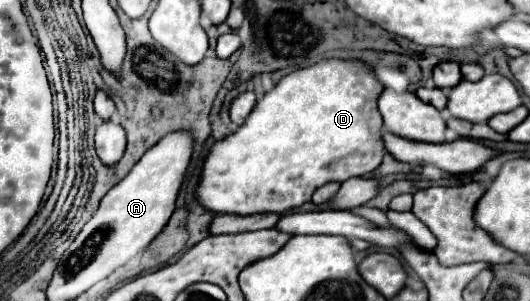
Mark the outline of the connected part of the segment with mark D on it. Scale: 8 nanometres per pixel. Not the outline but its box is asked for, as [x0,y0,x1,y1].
[194,59,384,215]

